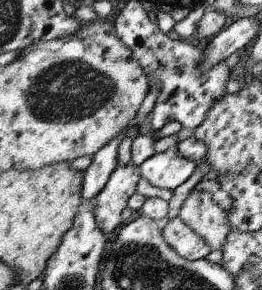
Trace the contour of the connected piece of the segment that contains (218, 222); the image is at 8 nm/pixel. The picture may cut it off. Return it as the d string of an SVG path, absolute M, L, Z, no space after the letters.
M193 192L185 199L178 214L212 251L221 250L231 231L227 213L212 198L212 194Z

